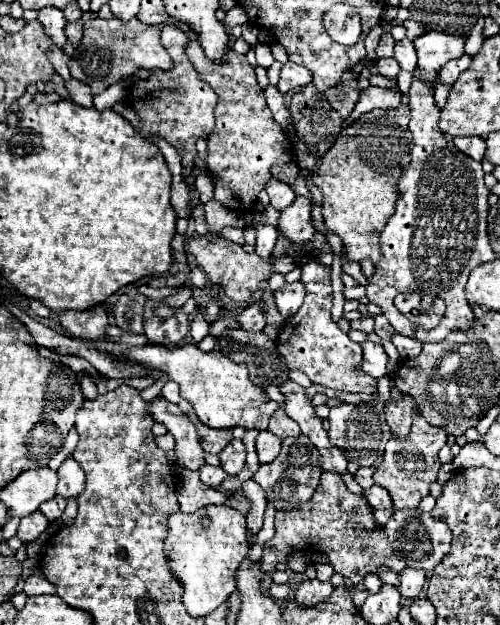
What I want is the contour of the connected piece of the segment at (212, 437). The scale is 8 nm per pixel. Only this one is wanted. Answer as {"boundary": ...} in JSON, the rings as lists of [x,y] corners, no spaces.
{"boundary":[[[194,410],[188,412],[188,418],[190,422],[196,426],[196,432],[198,432],[198,440],[204,448],[204,452],[210,452],[210,454],[220,454],[220,450],[224,450],[224,446],[232,440],[232,430],[208,430],[208,426],[204,426]]]}

